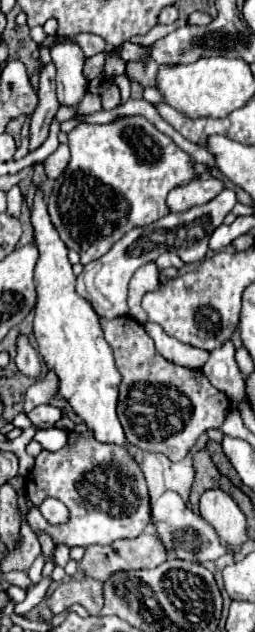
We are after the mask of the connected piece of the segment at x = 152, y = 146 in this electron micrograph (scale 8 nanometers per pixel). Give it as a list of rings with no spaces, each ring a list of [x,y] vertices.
[[[122,117],[108,125],[88,125],[80,123],[68,133],[68,147],[72,159],[66,171],[54,181],[52,195],[48,199],[48,213],[52,225],[60,233],[60,239],[68,249],[80,253],[82,265],[102,257],[110,247],[130,229],[144,227],[160,217],[168,215],[166,195],[182,185],[188,185],[198,175],[188,153],[178,149],[170,137],[160,133],[150,121],[142,117]]]

